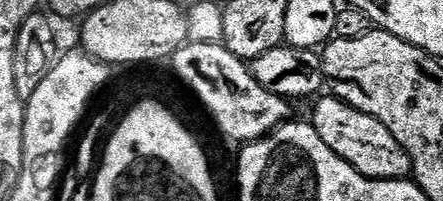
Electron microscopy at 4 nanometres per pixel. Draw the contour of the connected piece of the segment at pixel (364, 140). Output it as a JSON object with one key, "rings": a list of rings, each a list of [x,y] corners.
{"rings":[[[321,99],[317,100],[319,103],[314,107],[312,122],[316,133],[320,133],[320,141],[324,141],[324,145],[328,145],[336,157],[348,161],[352,169],[369,179],[404,179],[411,174],[408,153],[404,153],[400,141],[396,141],[396,137],[392,137],[392,133],[388,133],[388,129],[384,129],[376,117],[360,113],[360,109],[348,105],[342,99]]]}

